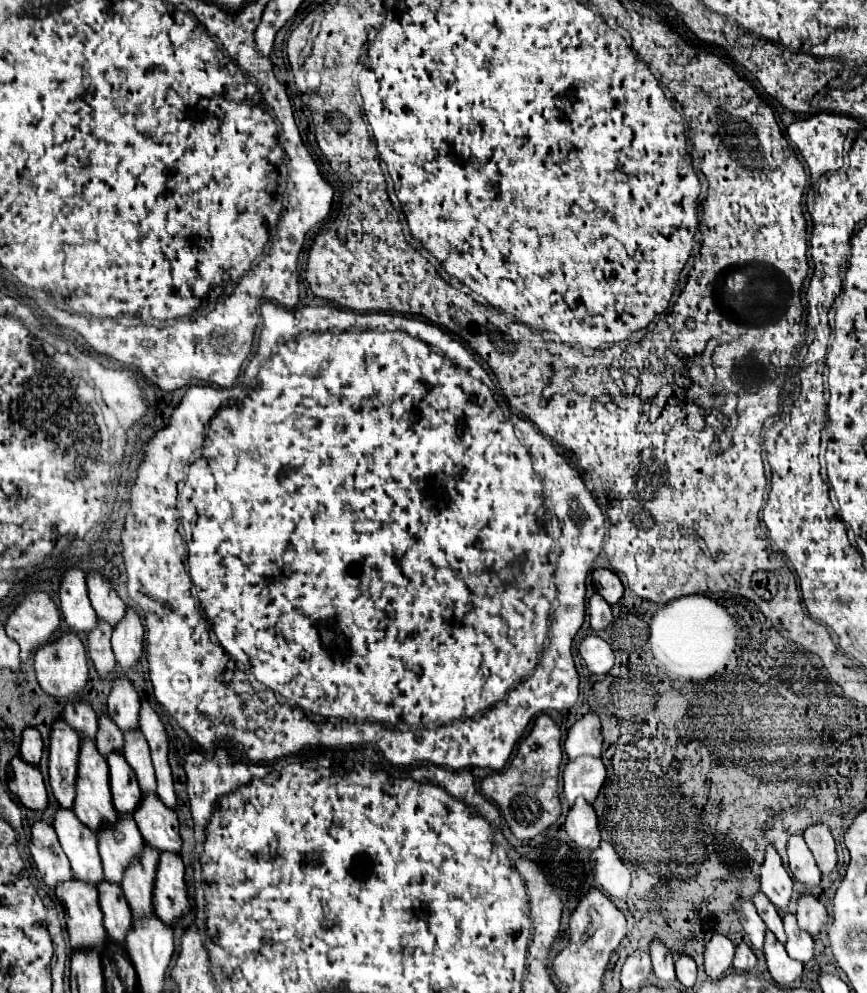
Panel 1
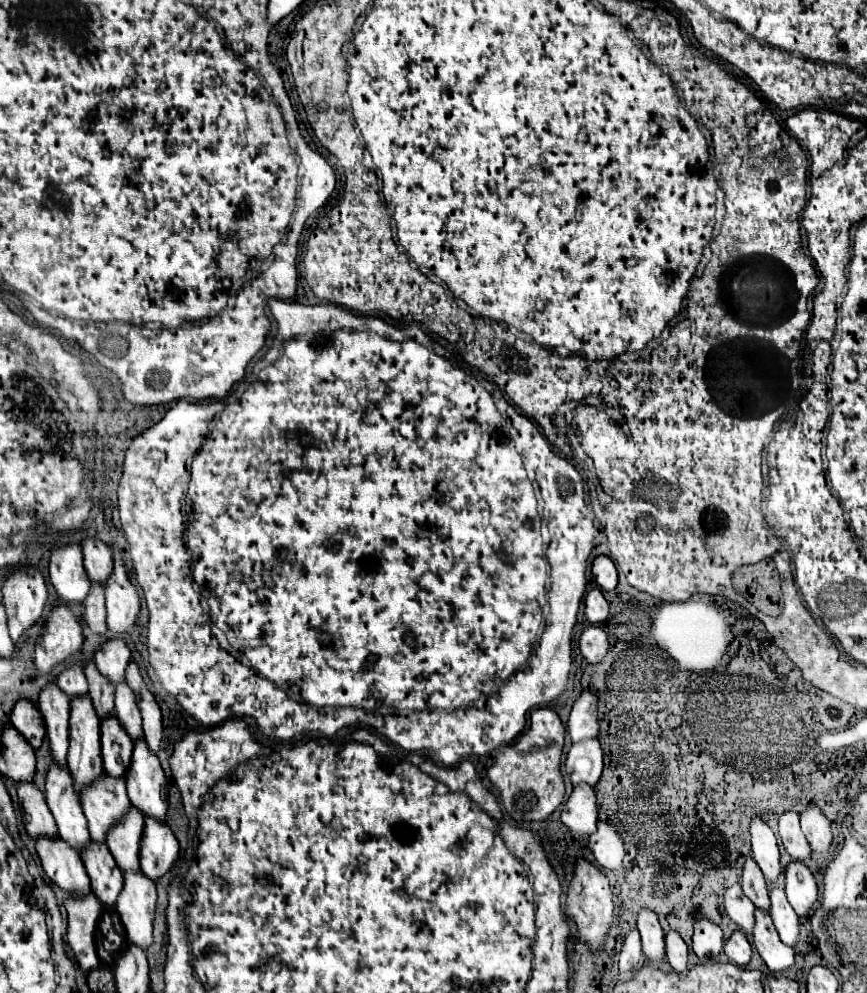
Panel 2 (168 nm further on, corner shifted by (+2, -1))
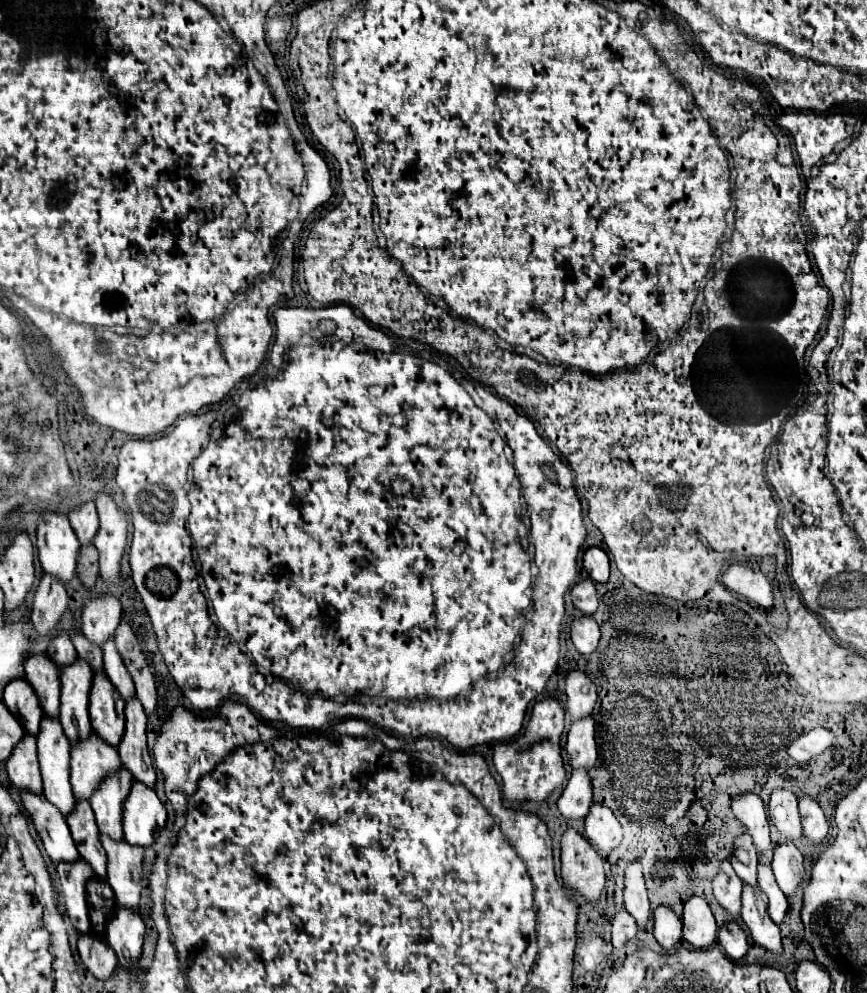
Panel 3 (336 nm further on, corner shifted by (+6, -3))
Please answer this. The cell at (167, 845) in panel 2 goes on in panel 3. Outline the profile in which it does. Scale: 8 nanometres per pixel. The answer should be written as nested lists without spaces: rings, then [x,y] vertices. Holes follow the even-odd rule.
[[[134,781],[124,803],[124,839],[134,847],[148,849],[164,825],[166,809],[156,797],[156,791]]]

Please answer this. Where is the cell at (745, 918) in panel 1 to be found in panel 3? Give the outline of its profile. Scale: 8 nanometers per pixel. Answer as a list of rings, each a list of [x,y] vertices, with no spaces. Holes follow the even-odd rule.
[[[728,859],[722,863],[720,873],[712,881],[712,885],[714,885],[716,901],[730,913],[732,919],[738,919],[740,917],[740,895],[742,895],[744,883],[740,883],[740,879],[736,877]]]

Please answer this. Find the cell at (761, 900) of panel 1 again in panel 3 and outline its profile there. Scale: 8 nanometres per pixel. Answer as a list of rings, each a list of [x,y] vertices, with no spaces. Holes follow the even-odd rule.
[[[744,833],[742,837],[736,839],[734,845],[734,853],[730,857],[732,867],[736,871],[736,875],[742,879],[742,883],[756,887],[756,869],[758,869],[758,855],[756,849],[752,845],[752,839],[748,833]]]

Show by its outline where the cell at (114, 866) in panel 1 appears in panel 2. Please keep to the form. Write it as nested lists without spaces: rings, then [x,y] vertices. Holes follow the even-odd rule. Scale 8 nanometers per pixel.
[[[102,773],[94,785],[88,785],[80,793],[82,809],[88,819],[92,841],[104,843],[108,829],[128,811],[130,801],[126,795],[124,777],[112,777]]]

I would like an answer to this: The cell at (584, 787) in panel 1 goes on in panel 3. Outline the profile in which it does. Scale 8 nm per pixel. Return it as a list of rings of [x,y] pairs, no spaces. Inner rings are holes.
[[[592,717],[572,723],[568,731],[566,753],[570,757],[572,769],[592,769],[594,767],[598,759],[598,751],[596,751],[596,741],[594,741]]]

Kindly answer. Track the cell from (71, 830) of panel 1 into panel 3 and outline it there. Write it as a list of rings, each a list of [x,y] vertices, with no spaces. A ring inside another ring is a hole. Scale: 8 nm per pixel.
[[[50,717],[42,719],[36,739],[44,797],[66,817],[76,807],[70,785],[70,743],[64,737],[60,723]]]

